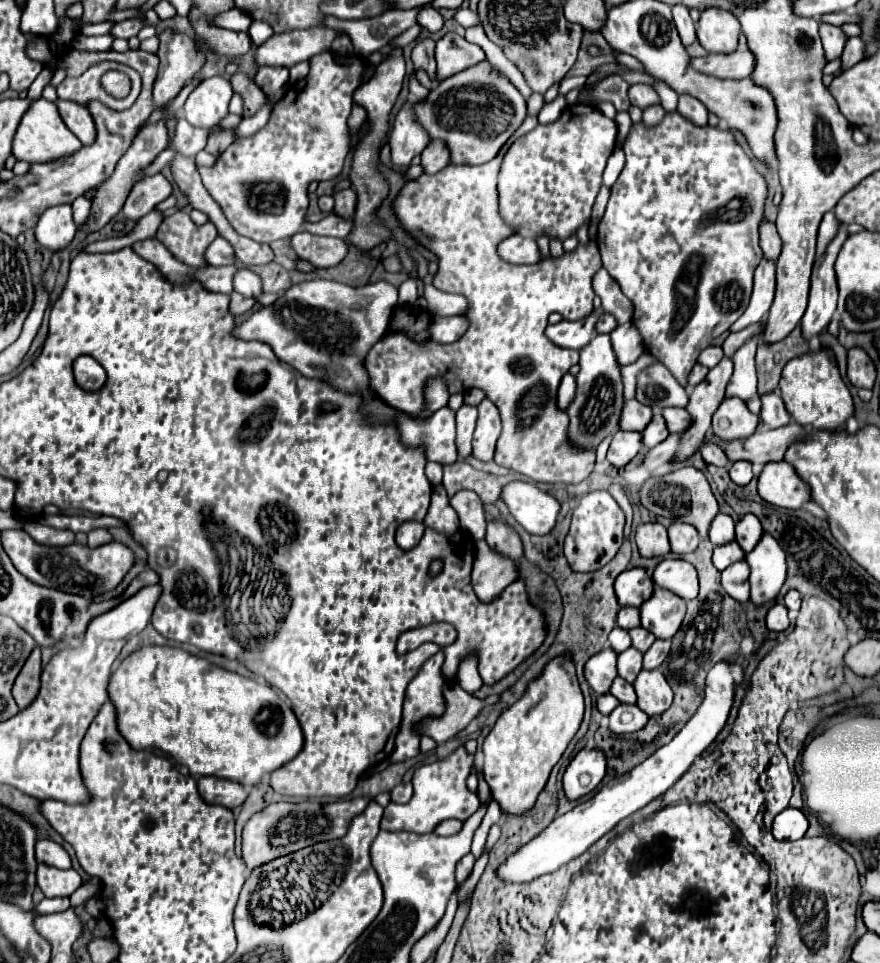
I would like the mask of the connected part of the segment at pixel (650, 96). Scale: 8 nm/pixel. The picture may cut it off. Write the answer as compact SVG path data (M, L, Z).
M632 84L628 88L628 96L630 96L630 102L638 108L646 108L650 104L658 104L660 98L658 94L654 92L654 88L650 84Z

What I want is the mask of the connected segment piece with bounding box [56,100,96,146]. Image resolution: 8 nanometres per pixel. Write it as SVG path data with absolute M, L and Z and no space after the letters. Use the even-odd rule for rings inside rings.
M56 100L56 104L58 104L64 124L76 134L76 138L84 146L92 144L96 140L96 124L94 124L94 118L90 116L88 108L68 102L68 100Z

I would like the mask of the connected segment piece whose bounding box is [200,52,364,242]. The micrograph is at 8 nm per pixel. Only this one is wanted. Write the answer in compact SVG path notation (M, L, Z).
M322 52L312 56L310 74L288 88L282 104L278 104L268 120L268 124L250 138L242 138L228 146L212 168L200 168L202 182L210 196L220 204L230 226L256 242L274 242L290 238L298 232L310 232L316 236L346 238L347 221L334 214L320 222L308 222L308 186L310 182L320 182L326 178L336 178L342 172L344 158L350 152L352 140L348 132L348 116L352 106L352 94L360 86L360 76L364 62L356 56L342 56L334 52Z

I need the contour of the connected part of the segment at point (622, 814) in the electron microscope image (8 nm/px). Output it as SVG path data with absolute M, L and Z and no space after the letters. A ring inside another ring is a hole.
M722 658L718 660L708 676L706 676L706 686L704 686L704 700L700 702L698 710L694 716L686 722L686 726L668 742L666 746L658 748L650 758L646 758L642 764L632 768L630 772L612 778L606 786L602 786L590 800L578 804L574 810L554 818L540 834L536 834L530 842L514 850L496 870L498 878L504 882L512 884L524 884L532 882L544 874L556 872L560 866L568 864L570 860L578 858L584 854L596 840L600 840L606 832L610 832L620 820L628 818L636 810L644 808L658 796L662 796L668 788L672 788L694 764L696 758L700 758L702 753L722 732L726 726L726 720L730 716L732 704L734 704L734 660Z

